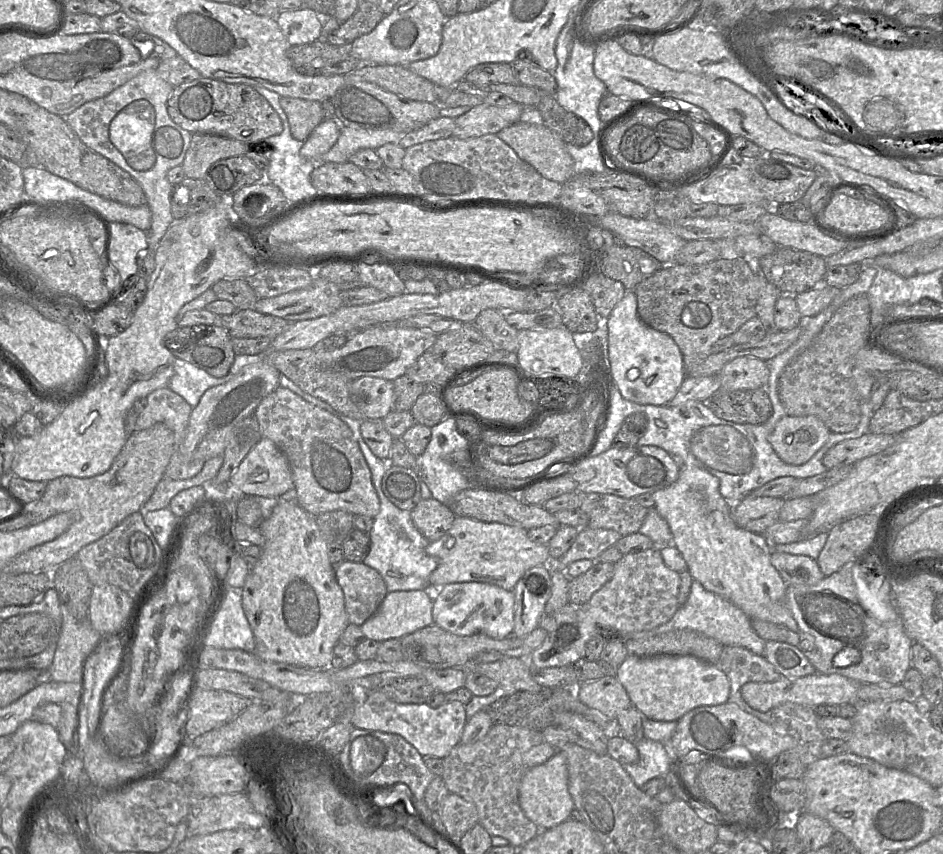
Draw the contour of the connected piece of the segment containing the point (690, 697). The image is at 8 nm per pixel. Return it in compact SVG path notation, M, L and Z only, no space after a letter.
M690 655L628 656L617 668L615 676L625 688L632 705L643 716L657 721L677 722L696 707L724 704L730 698L730 681L726 674L717 665Z

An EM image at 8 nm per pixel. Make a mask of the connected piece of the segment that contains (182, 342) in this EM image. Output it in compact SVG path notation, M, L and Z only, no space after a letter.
M217 325L177 326L165 336L165 345L176 358L217 378L230 372L236 355L229 333Z

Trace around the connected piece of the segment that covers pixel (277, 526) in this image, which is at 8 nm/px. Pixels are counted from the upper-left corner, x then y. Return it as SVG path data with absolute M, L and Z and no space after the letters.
M280 501L259 528L264 537L262 554L251 567L240 590L242 607L255 639L253 653L264 661L309 669L328 669L333 649L350 623L345 610L344 593L329 560L328 541L320 532L315 518L298 503Z

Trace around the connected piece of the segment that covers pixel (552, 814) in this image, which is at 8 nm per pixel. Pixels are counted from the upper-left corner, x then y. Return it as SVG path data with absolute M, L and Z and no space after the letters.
M558 751L544 763L530 768L520 781L518 798L526 817L541 830L552 828L575 815L574 802L568 790L568 768L565 753Z

